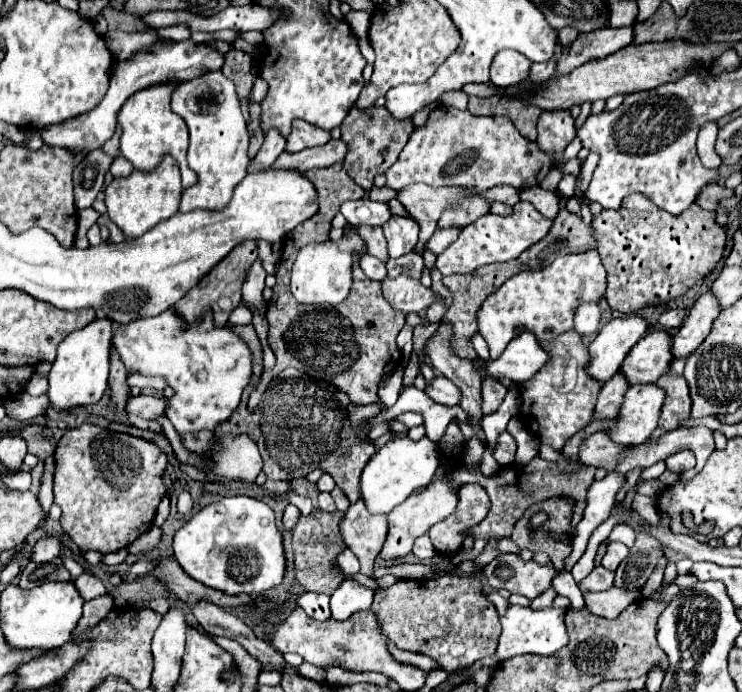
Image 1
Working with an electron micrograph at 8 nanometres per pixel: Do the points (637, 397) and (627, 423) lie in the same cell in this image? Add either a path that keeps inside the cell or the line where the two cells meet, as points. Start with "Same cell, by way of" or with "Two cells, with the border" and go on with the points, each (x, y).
Same cell, by way of (634, 416)

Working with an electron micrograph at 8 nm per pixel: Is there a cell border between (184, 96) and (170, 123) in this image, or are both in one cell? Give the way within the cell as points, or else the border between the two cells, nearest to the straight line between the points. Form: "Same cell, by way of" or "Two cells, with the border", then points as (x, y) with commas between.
Two cells, with the border (175, 84), (174, 91), (171, 94), (170, 107), (176, 115), (184, 119), (185, 126), (188, 128), (189, 149), (186, 158), (190, 169), (194, 173)

